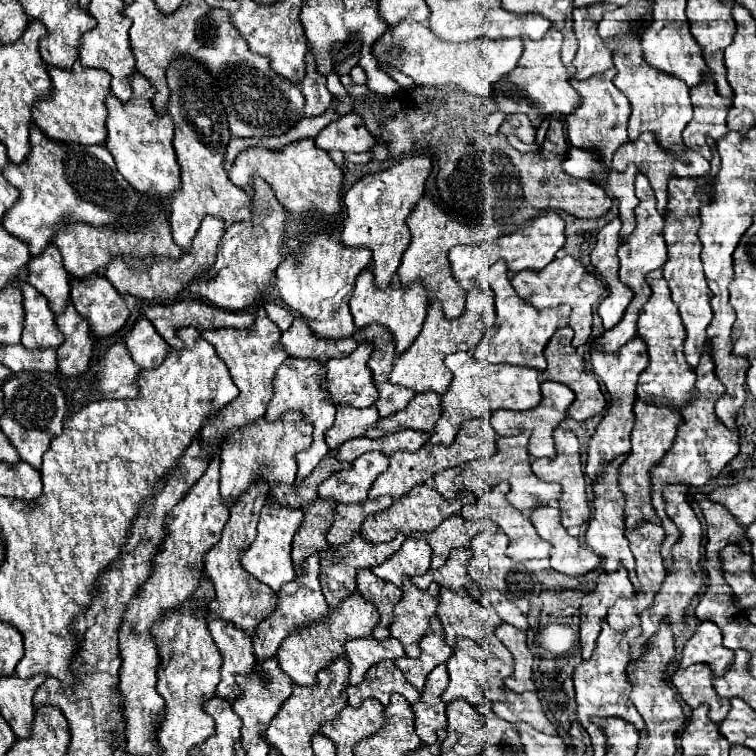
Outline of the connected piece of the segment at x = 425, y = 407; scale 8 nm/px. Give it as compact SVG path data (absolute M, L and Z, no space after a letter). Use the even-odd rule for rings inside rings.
M424 391L416 395L402 411L396 411L378 421L382 433L392 433L400 429L418 429L434 433L434 425L440 417L440 395L434 391Z

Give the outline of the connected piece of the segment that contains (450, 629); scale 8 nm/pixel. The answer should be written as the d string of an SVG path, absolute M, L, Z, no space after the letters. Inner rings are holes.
M444 587L444 589L440 589L440 601L438 601L438 607L436 607L436 615L438 615L438 619L442 623L442 629L444 629L444 641L450 647L456 647L456 639L454 637L468 637L468 639L474 639L478 645L482 645L488 653L492 653L498 659L502 659L504 663L512 665L510 651L496 637L496 627L502 623L502 619L498 617L498 613L490 605L484 607L480 601L472 599L464 589L450 591L450 589Z

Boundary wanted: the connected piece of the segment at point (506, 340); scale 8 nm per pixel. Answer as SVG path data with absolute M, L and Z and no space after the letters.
M496 261L492 267L482 271L476 279L486 281L494 289L494 311L496 311L494 325L484 333L484 337L476 345L476 351L474 351L476 357L482 361L510 363L510 365L522 365L522 367L532 367L532 369L544 371L546 369L544 347L548 345L550 337L554 335L554 331L558 327L568 325L570 307L558 305L558 307L550 307L550 309L536 309L528 301L520 299L508 279L508 267L504 261Z

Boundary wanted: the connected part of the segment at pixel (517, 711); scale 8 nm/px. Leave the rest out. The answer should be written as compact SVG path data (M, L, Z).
M506 689L506 701L504 703L494 703L494 713L510 723L518 723L518 721L526 721L530 723L534 729L542 731L542 733L552 733L556 735L556 727L546 719L542 705L536 697L536 693L522 693L516 695L512 691Z

